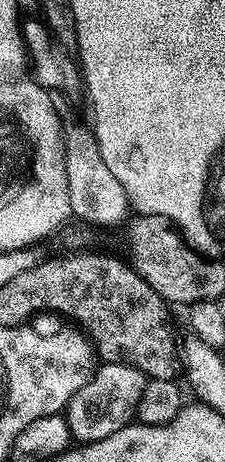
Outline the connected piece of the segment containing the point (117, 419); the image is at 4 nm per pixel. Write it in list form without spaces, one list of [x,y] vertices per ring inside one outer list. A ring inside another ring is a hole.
[[[125,362],[99,363],[95,367],[94,377],[84,386],[80,386],[80,390],[72,394],[65,406],[64,415],[71,437],[87,445],[93,440],[108,438],[108,434],[116,434],[116,430],[125,428],[135,419],[140,394],[144,394],[147,379],[142,371]]]

